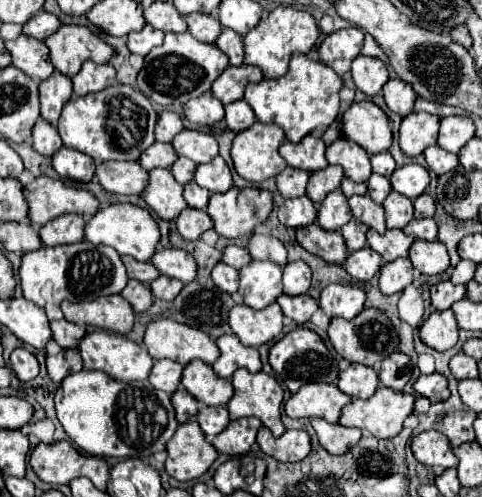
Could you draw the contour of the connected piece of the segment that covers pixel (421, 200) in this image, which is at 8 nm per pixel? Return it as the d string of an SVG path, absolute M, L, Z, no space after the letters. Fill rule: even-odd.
M423 193L421 197L417 197L413 205L415 205L415 219L433 217L433 213L435 213L435 201L427 193Z

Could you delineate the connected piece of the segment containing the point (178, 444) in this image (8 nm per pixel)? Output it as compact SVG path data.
M195 419L177 427L167 443L165 471L177 481L191 481L201 477L217 459L215 447L205 439Z

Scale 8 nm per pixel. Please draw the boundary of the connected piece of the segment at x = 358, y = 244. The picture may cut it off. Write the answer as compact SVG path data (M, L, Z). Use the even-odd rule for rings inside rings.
M351 219L347 225L341 227L341 235L345 237L345 243L347 243L349 251L357 251L357 249L363 249L367 245L367 239L365 239L367 229L369 227L359 223L357 219Z

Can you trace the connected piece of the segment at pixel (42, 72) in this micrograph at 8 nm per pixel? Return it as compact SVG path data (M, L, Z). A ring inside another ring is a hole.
M21 35L17 41L7 41L5 47L13 57L13 65L31 79L43 81L55 71L53 63L49 61L47 45L43 41Z

